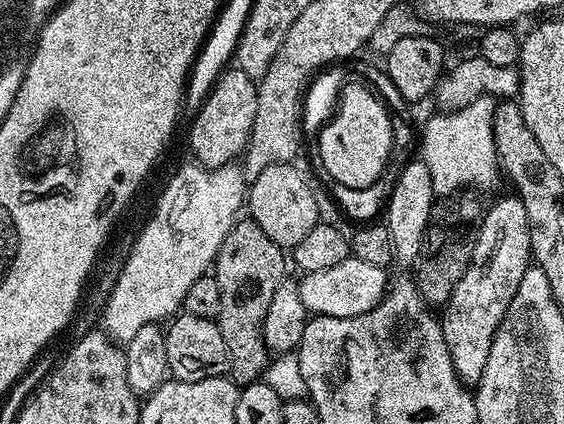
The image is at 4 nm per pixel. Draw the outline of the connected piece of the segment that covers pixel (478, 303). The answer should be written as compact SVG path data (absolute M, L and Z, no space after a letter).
M509 194L495 201L490 208L488 205L481 218L481 232L477 235L467 274L459 278L459 286L455 286L448 304L444 305L445 316L441 320L441 333L462 384L475 386L481 381L487 354L491 354L491 342L507 314L507 306L511 306L511 298L515 298L519 290L519 282L523 282L523 274L531 267L532 255L523 202Z

